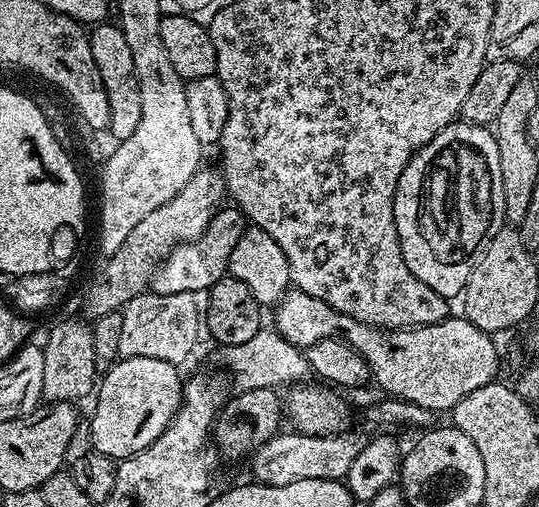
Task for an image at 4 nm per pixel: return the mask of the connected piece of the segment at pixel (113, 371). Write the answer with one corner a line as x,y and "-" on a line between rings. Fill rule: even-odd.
123,357
108,366
95,389
97,406
89,421
92,448
104,457
124,459
151,447
181,406
183,377
177,373
178,366
163,359

